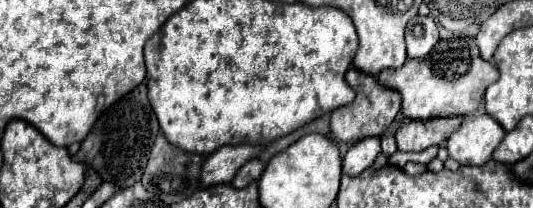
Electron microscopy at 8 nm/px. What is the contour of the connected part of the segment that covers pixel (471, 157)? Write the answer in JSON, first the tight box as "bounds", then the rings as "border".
{"bounds":[447,115,503,165],"border":[[[489,115],[465,119],[447,139],[449,157],[459,165],[485,165],[495,147],[503,141],[503,135],[503,127],[499,127]]]}

